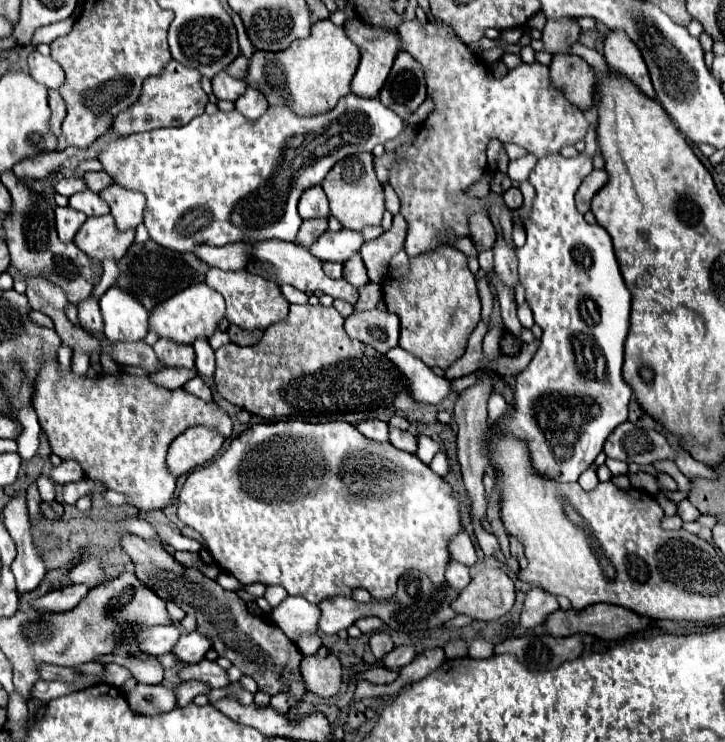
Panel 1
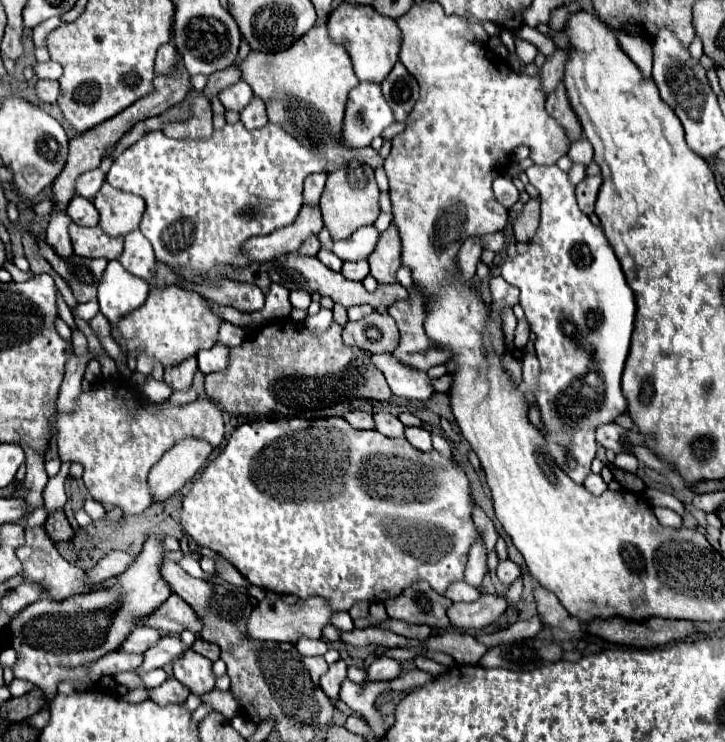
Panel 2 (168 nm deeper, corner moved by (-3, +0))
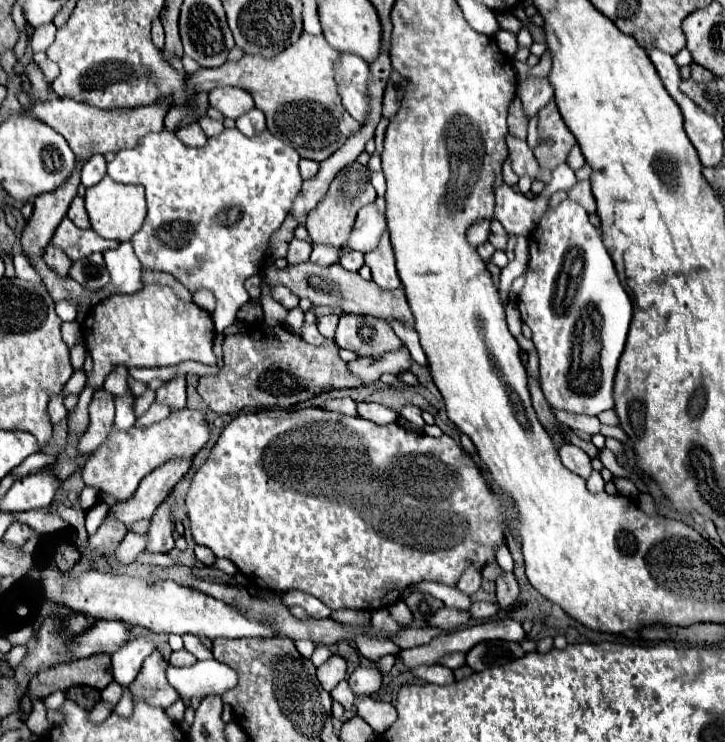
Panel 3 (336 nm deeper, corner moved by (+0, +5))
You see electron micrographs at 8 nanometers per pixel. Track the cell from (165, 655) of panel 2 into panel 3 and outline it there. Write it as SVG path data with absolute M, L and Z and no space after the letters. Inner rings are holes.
M137 636L137 638L129 640L127 644L123 644L111 656L115 682L119 682L121 686L129 686L131 680L135 680L135 676L139 674L139 668L143 666L143 660L153 650L157 650L157 644L149 636Z

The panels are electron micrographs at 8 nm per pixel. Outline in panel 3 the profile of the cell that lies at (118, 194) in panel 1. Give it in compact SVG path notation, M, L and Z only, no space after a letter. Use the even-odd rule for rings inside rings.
M105 176L99 184L87 188L85 194L85 208L91 218L91 228L103 236L103 238L115 238L115 240L131 240L131 236L141 228L145 220L145 192L141 186L131 184L119 184L113 182L109 176Z

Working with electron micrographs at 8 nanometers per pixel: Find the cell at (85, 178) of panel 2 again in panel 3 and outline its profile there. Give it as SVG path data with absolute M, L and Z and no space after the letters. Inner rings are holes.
M93 154L91 160L87 160L83 170L81 170L81 182L83 182L83 186L91 188L91 186L99 184L101 178L107 174L105 168L107 168L107 162L105 162L103 154Z

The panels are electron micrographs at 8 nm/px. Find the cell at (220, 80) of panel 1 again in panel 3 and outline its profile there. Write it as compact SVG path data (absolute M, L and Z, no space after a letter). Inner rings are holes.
M221 86L209 92L209 102L213 108L217 108L223 116L227 118L239 118L247 110L251 110L255 104L251 100L251 94L243 88L231 88L231 86Z

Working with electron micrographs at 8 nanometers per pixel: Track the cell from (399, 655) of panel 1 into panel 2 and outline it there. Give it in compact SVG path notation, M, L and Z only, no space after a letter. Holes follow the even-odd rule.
M376 657L376 661L366 669L366 681L392 681L400 675L400 663L386 657Z

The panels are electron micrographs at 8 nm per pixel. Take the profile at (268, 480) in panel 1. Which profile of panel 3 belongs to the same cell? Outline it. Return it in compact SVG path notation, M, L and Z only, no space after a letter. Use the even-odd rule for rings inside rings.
M303 408L295 412L259 410L259 412L237 416L233 422L225 426L207 462L195 472L191 488L185 498L185 506L187 506L191 530L193 530L193 540L201 546L211 548L217 558L231 560L237 566L237 570L247 576L249 582L253 582L255 586L263 590L271 590L279 594L287 590L307 592L319 598L331 610L387 608L389 604L395 604L399 600L401 590L405 586L411 586L423 580L455 586L463 570L473 560L483 562L483 564L489 564L495 560L495 548L503 544L503 530L505 530L505 518L503 518L497 496L489 490L475 462L459 448L459 444L453 438L445 434L441 438L431 438L427 434L419 436L415 432L403 430L397 422L387 424L387 426L377 426L375 422L369 422L365 418L351 418L345 414L329 412L325 408Z

